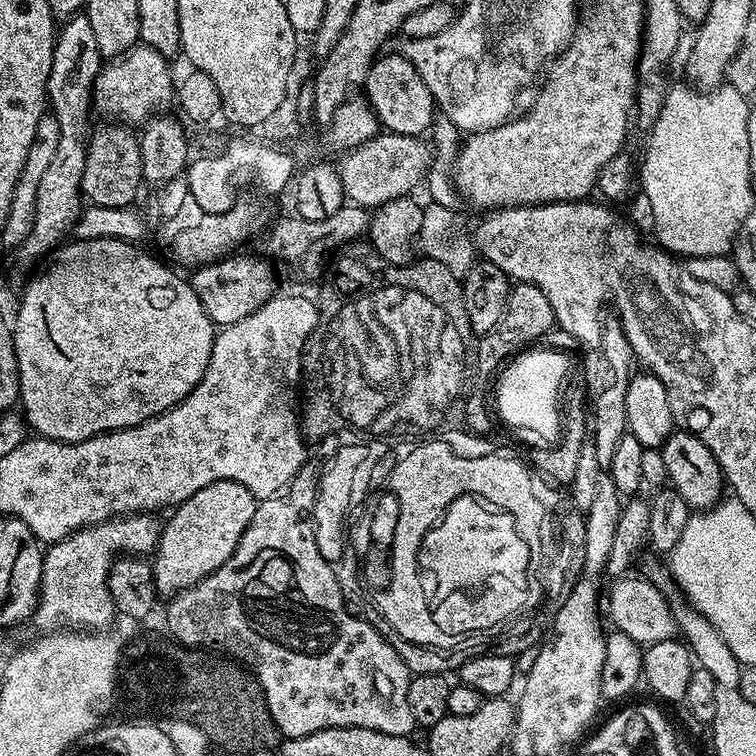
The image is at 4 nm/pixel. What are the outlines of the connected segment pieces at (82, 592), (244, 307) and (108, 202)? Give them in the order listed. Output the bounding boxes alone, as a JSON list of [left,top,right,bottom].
[[34,514,162,634],[190,254,278,326],[80,122,144,208]]

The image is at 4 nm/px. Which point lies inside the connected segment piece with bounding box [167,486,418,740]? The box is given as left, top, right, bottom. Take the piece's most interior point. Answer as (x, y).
(271, 605)

